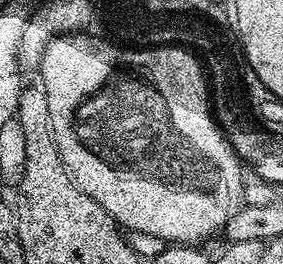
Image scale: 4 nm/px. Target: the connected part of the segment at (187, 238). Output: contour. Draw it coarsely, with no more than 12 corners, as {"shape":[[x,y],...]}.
{"shape":[[50,39],[58,156],[128,232],[204,244],[242,162],[179,45]]}

